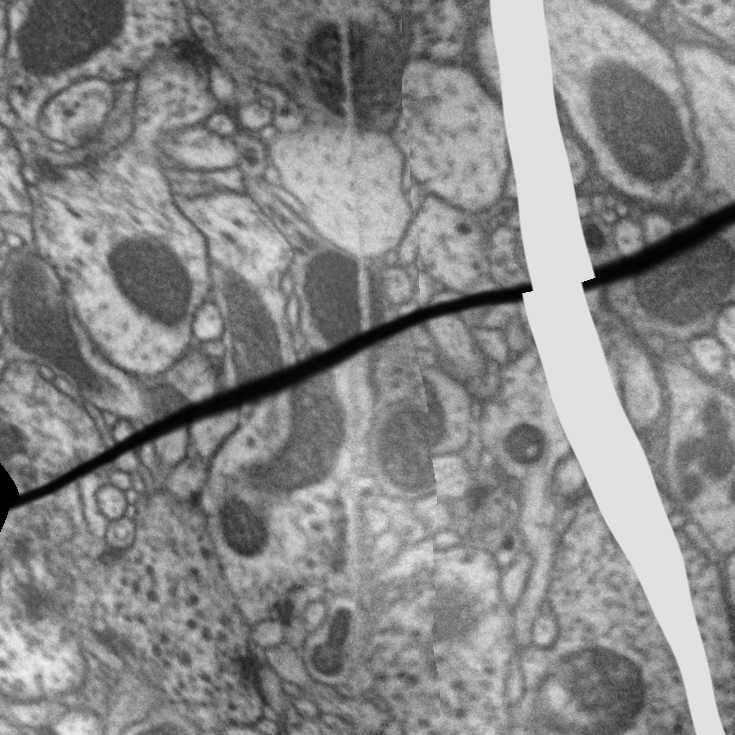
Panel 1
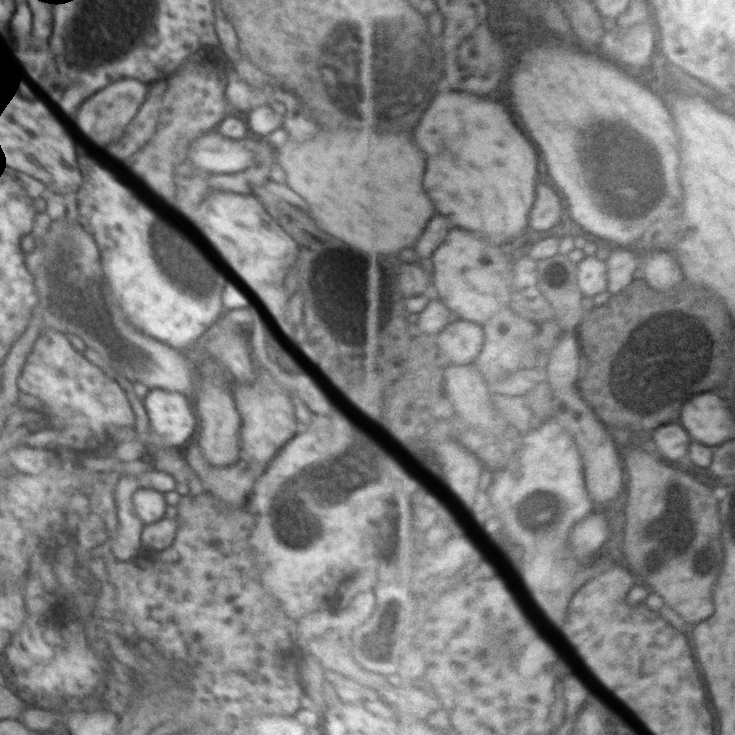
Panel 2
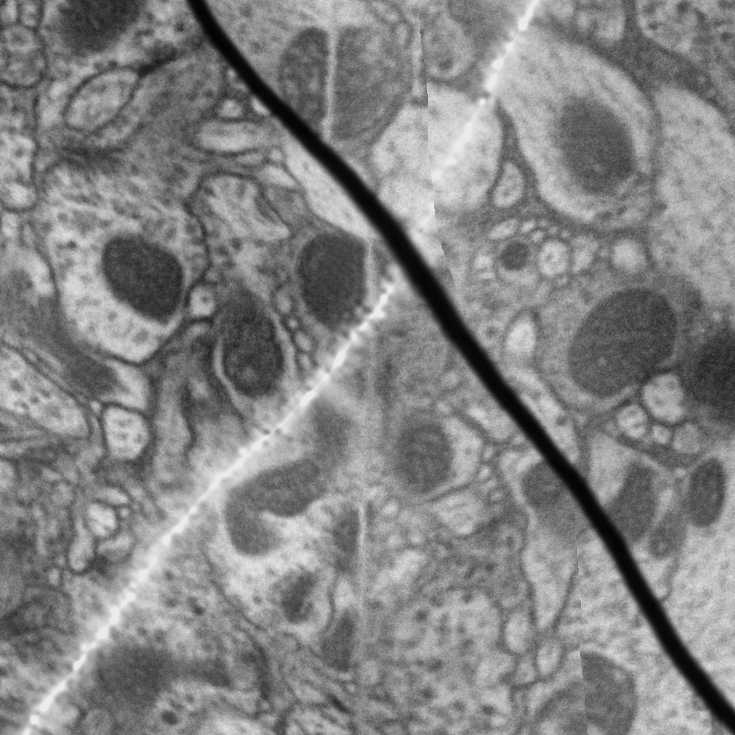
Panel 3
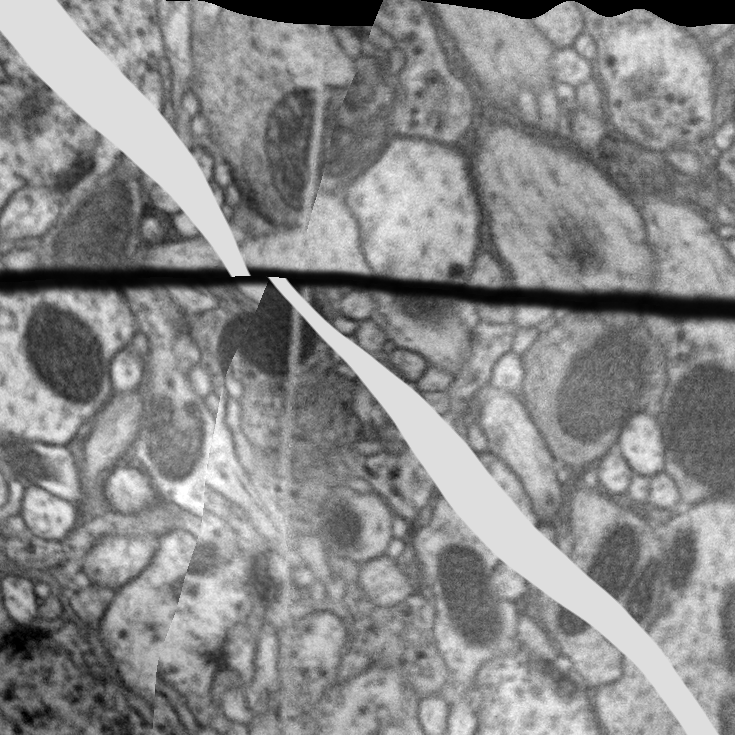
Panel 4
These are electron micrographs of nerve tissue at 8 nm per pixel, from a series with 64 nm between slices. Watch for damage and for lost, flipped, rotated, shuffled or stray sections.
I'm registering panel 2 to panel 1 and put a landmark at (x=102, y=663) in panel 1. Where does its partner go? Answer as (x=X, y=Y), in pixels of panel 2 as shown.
(x=128, y=668)

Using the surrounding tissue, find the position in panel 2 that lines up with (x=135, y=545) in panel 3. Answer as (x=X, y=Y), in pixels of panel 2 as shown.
(x=181, y=529)

